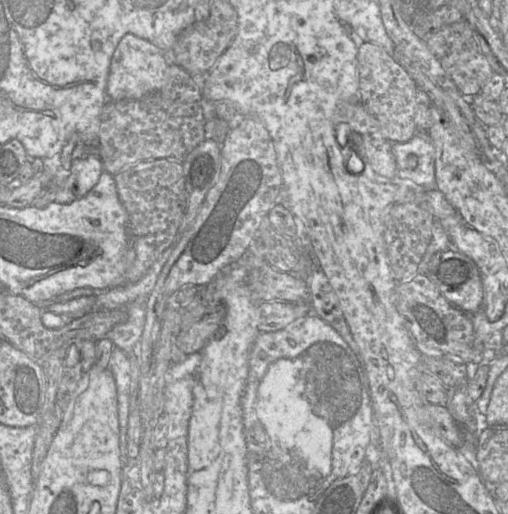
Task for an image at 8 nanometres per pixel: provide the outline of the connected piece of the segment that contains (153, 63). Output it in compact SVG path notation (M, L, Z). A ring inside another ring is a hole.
M127 34L118 43L110 62L106 82L106 100L139 99L165 84L169 59L167 55L146 39Z

